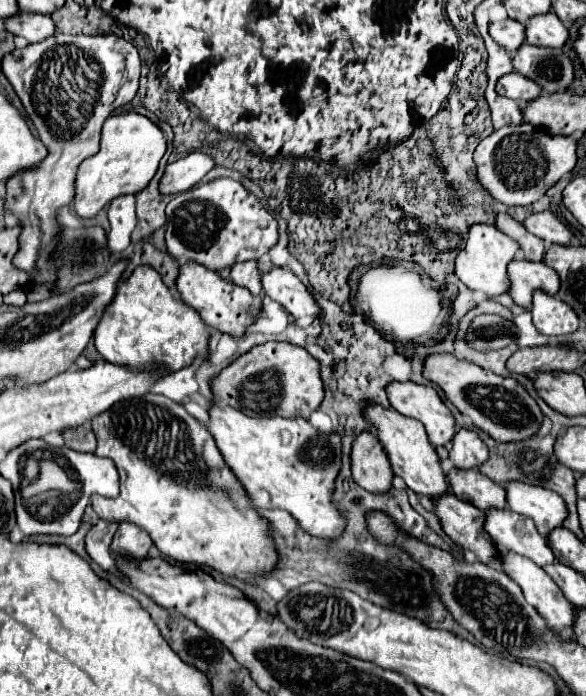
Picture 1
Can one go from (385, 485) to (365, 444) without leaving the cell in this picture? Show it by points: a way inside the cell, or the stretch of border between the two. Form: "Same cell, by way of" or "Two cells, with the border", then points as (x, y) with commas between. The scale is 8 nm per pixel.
Same cell, by way of (382, 477)

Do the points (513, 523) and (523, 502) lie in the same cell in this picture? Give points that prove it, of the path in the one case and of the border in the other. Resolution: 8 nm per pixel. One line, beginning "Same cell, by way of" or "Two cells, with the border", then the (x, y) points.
Two cells, with the border (506, 507), (522, 516), (531, 518), (534, 521), (536, 530), (542, 536), (547, 537)

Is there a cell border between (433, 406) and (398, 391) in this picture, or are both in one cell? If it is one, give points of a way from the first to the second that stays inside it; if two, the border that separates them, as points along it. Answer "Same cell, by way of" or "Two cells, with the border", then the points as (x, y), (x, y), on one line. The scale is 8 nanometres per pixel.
Same cell, by way of (416, 390)

